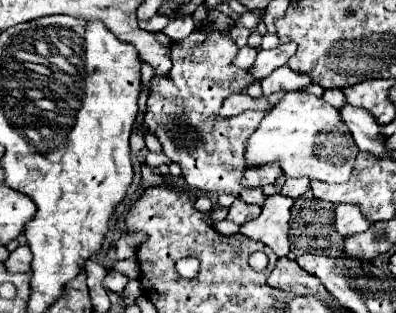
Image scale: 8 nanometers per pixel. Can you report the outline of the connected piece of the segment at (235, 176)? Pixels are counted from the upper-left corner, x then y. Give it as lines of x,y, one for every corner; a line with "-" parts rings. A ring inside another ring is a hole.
204,28
192,32
188,38
180,42
174,42
170,50
172,50
172,64
174,64
172,74
168,74
168,78
152,78
152,92
148,96
146,116
144,116
146,128
158,136
164,154
182,168
182,178
186,180
188,186
200,192
232,194
244,200
246,204
264,206
266,196
262,190
248,190
240,186
240,178
244,174
244,146
248,142
248,134
252,134
252,130
256,130
256,126
260,124
260,118
264,118
264,112
244,112
240,116
226,118
226,120
216,116
226,96
234,92
242,92
242,88
256,82
246,70
240,70
232,64
232,58
238,54
236,42
220,30

